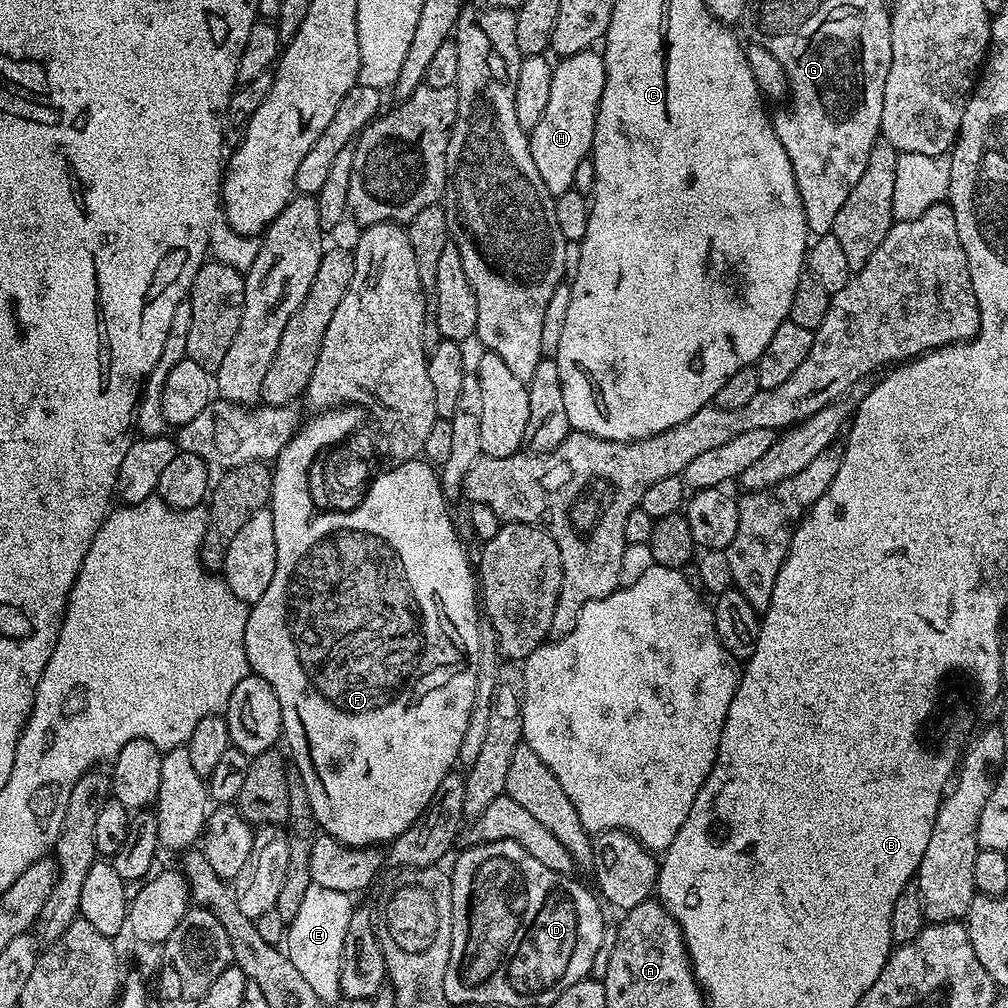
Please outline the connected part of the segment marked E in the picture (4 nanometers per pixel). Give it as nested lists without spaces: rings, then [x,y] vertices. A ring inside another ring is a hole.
[[[312,883],[302,898],[302,906],[298,906],[298,914],[294,914],[286,928],[286,951],[290,962],[294,962],[294,970],[306,978],[310,990],[314,990],[314,994],[329,1006],[341,999],[342,942],[346,942],[346,930],[354,911],[352,900],[349,893],[326,890],[326,886]]]

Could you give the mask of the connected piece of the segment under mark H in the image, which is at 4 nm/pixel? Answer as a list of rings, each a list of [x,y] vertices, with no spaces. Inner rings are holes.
[[[599,51],[579,52],[563,57],[559,63],[552,70],[550,99],[546,102],[546,110],[528,138],[534,166],[538,166],[538,175],[554,198],[573,191],[572,183],[578,164],[589,159],[596,115],[606,82],[604,57]]]

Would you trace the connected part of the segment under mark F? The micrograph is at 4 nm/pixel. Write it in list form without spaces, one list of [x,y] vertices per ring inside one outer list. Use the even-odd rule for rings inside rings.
[[[308,422],[296,432],[274,461],[270,509],[274,518],[274,542],[277,543],[277,569],[265,594],[249,607],[244,645],[249,669],[255,675],[266,678],[266,682],[274,686],[274,694],[278,694],[284,727],[282,740],[285,745],[288,743],[287,751],[295,771],[302,774],[319,831],[334,837],[347,848],[370,848],[391,842],[404,833],[428,809],[434,790],[438,790],[438,782],[442,782],[446,773],[453,771],[460,759],[462,734],[466,734],[466,722],[470,722],[480,661],[482,616],[478,611],[478,580],[456,537],[456,528],[448,513],[450,504],[440,489],[440,478],[433,465],[414,458],[408,468],[400,468],[400,472],[384,476],[384,480],[372,488],[368,504],[352,516],[316,516],[316,512],[312,512],[312,504],[308,504],[308,492],[304,492],[304,468],[308,468],[308,459],[316,447],[318,426]]]

